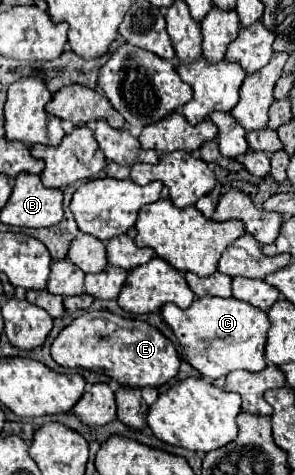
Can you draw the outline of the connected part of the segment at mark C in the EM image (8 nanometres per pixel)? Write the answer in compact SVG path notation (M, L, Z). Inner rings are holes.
M206 295L194 299L186 311L166 303L166 307L162 307L162 317L172 327L176 339L182 343L182 357L206 379L226 377L236 369L262 371L266 367L264 347L270 321L266 311L258 311L256 307L250 307L250 303L242 303L234 297L218 299Z

